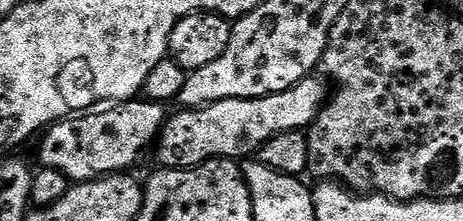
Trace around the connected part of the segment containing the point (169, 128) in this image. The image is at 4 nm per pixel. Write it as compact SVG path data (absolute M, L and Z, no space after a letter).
M308 76L302 78L293 88L276 94L266 94L260 98L226 98L220 102L211 102L198 108L179 108L163 124L157 139L159 150L158 165L173 170L190 170L192 166L202 166L217 158L246 160L258 155L260 148L273 136L290 130L306 131L316 116L323 111L323 104L329 97L329 90L323 87L322 77Z

